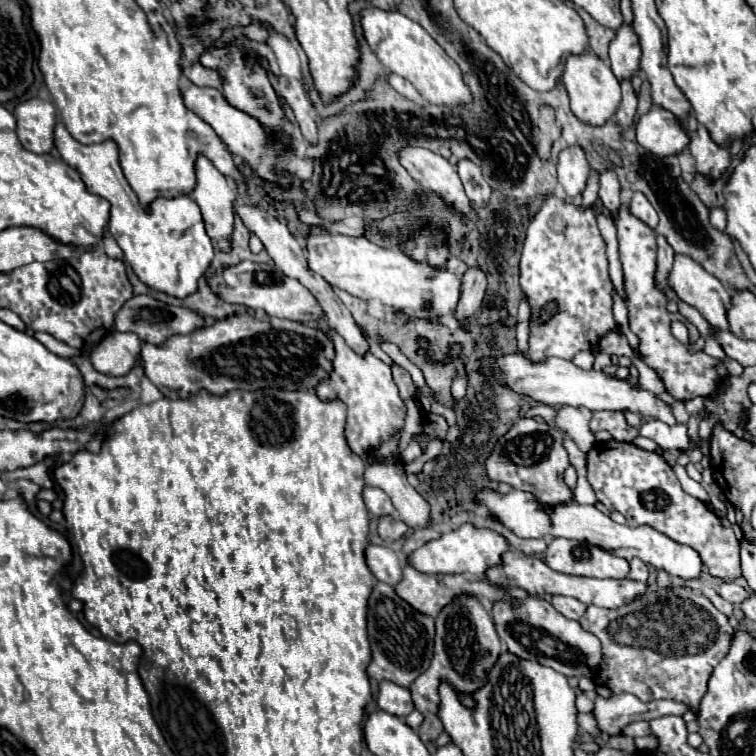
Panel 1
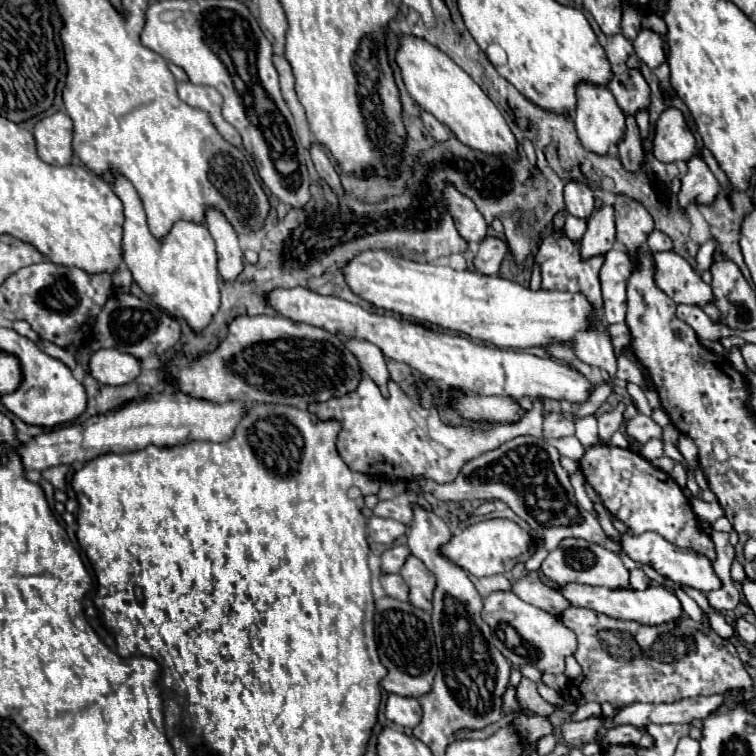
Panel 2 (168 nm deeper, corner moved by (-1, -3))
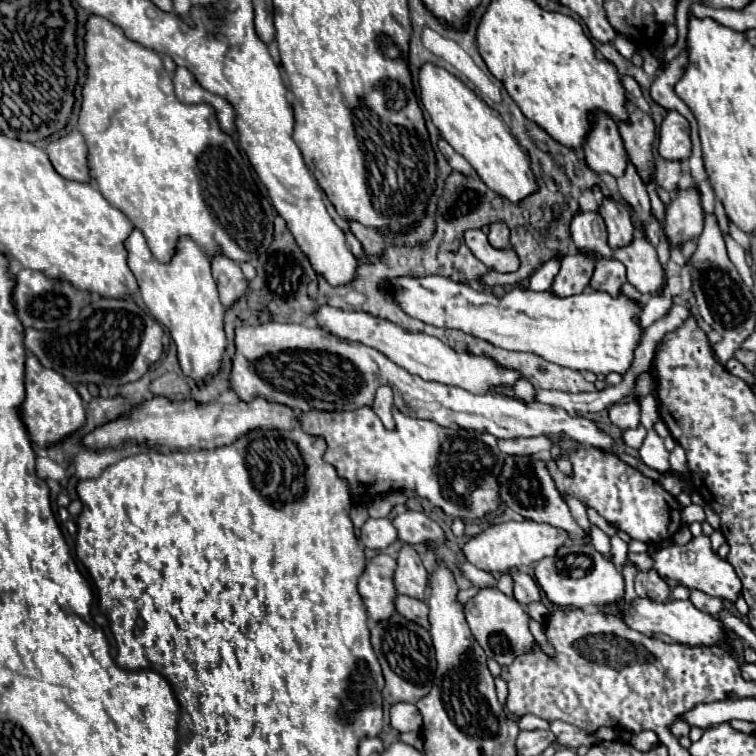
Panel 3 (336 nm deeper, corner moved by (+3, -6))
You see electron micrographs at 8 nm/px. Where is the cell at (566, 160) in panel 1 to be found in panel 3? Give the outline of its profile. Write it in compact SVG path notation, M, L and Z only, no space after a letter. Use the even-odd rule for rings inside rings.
M578 210L570 222L570 234L580 252L594 252L600 258L612 256L606 244L606 226L598 212Z

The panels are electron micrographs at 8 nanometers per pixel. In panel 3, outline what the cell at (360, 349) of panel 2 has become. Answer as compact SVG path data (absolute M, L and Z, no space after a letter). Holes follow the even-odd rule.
M380 386L376 390L376 396L374 396L374 404L372 404L374 412L380 416L380 420L384 422L384 426L388 430L394 428L394 418L392 418L392 388L390 386Z

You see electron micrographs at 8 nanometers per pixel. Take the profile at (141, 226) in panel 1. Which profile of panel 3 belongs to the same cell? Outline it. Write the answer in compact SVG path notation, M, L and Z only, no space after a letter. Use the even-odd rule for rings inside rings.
M140 228L132 230L124 246L128 252L128 268L138 280L138 290L144 304L148 306L150 314L170 330L170 336L176 342L182 372L194 378L198 384L204 382L208 374L216 374L220 370L226 348L222 322L224 306L218 298L216 282L210 272L210 258L192 238L180 236L172 260L162 264L152 256Z

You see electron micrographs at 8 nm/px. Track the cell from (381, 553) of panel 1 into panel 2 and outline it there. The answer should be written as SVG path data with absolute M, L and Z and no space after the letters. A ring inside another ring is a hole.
M382 575L380 583L390 597L394 597L398 601L408 601L408 585L404 583L404 579L400 575Z

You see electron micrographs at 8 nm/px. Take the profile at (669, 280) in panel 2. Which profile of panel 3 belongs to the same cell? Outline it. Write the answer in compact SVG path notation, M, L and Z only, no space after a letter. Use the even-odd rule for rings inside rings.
M642 232L634 234L630 246L618 248L616 258L626 266L628 282L634 284L640 292L656 294L666 288L666 268L662 268L656 248Z

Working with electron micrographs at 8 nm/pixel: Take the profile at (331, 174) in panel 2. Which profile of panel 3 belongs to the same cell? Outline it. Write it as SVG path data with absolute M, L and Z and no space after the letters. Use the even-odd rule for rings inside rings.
M348 222L348 226L350 226L350 232L362 242L364 250L368 250L370 254L378 254L378 256L382 254L382 250L384 250L384 238L382 238L382 234L378 234L372 228L366 228L360 222Z

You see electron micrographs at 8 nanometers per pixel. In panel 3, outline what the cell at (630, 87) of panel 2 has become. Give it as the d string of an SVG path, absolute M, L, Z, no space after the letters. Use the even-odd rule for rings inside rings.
M632 100L626 102L628 120L618 122L620 136L624 140L630 162L638 168L644 184L654 174L652 164L652 140L654 140L654 122L648 112L640 110Z

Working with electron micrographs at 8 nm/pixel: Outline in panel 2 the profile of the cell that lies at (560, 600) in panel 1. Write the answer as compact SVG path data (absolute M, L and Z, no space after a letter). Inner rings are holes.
M526 575L518 581L514 581L510 591L514 595L518 595L522 601L536 605L536 607L540 607L552 615L560 615L564 611L564 607L570 605L556 589L542 583L540 577L536 577L536 575Z

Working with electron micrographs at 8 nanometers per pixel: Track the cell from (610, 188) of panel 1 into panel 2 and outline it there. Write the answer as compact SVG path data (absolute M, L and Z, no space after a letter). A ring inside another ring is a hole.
M604 205L588 219L588 229L580 241L580 257L590 259L596 255L604 255L614 247L614 241L614 211L610 205Z

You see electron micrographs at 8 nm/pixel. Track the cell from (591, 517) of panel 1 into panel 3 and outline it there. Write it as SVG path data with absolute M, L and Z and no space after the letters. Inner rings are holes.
M706 534L692 538L686 546L668 546L660 550L652 550L652 560L654 560L654 570L660 574L660 578L674 580L690 590L700 590L710 596L718 596L722 600L736 600L736 596L742 590L742 584L734 572L734 568L726 562L720 560L712 548L710 548L710 538Z

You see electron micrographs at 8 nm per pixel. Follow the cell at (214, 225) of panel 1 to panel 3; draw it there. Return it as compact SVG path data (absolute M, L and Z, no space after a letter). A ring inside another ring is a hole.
M216 252L212 256L212 276L218 284L220 300L224 306L234 304L246 292L248 282L244 278L240 266L236 262L232 262L228 256L224 256L222 252Z

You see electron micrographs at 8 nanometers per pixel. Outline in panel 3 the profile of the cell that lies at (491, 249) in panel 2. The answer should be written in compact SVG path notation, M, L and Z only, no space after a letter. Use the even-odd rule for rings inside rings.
M496 222L496 224L490 226L488 242L490 242L492 246L496 246L496 250L504 250L504 248L508 248L508 234L510 234L508 226L502 224L502 222Z

